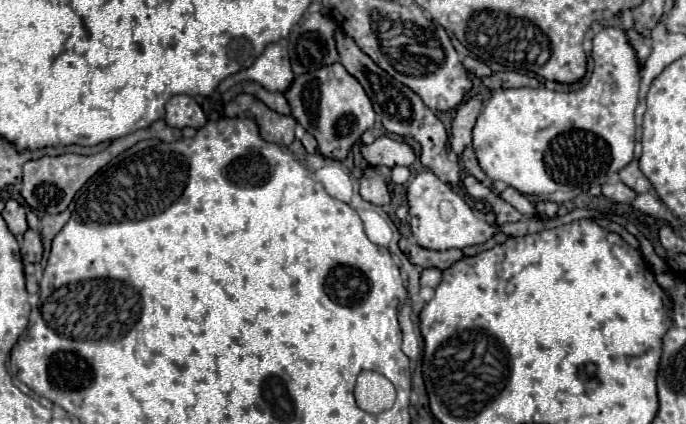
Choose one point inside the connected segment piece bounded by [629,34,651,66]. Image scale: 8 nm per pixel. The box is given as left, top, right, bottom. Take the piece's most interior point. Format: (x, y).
(640, 44)

